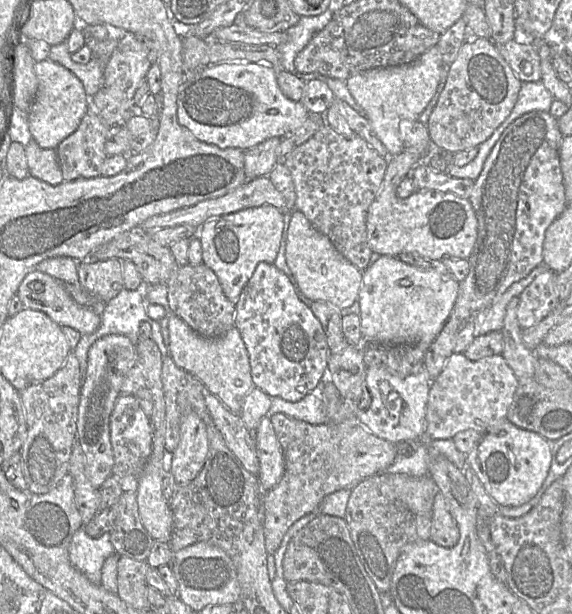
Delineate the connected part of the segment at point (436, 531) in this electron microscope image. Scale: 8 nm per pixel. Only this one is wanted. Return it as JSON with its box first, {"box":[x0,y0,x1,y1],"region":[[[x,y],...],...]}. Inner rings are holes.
{"box":[430,491,459,548],"region":[[[438,491],[434,497],[430,539],[437,545],[451,548],[459,540],[459,529],[449,512],[443,494]]]}

